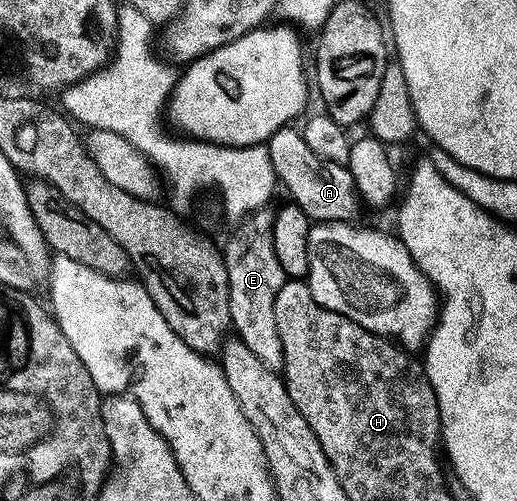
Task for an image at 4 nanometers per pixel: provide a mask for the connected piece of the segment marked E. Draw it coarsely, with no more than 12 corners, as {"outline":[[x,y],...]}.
{"outline":[[275,211],[238,220],[222,248],[234,334],[282,368],[275,302],[285,281]]}

